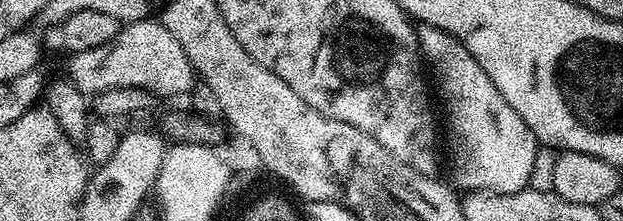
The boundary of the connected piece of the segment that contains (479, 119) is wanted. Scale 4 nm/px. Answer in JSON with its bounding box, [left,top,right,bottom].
[418,24,538,193]

